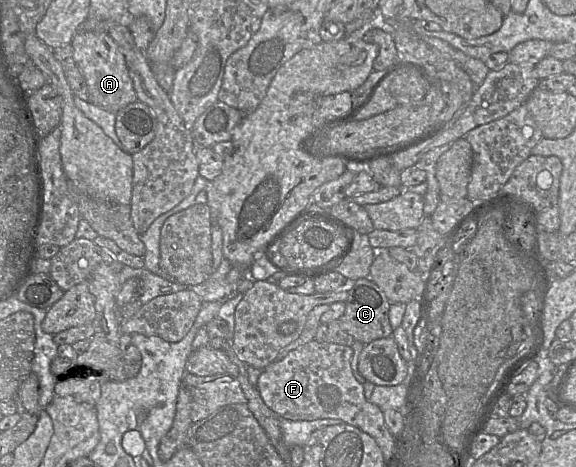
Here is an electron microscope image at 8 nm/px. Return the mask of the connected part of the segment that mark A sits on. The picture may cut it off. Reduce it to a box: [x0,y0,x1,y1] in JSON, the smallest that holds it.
[71,31,138,113]

